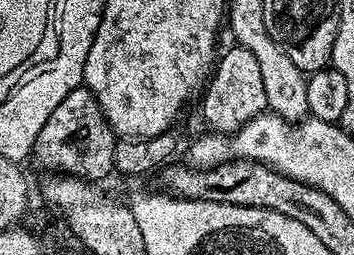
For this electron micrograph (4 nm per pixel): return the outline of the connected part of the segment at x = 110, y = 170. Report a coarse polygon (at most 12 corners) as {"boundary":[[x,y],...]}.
{"boundary":[[83,85],[52,109],[32,159],[103,181],[115,133]]}

